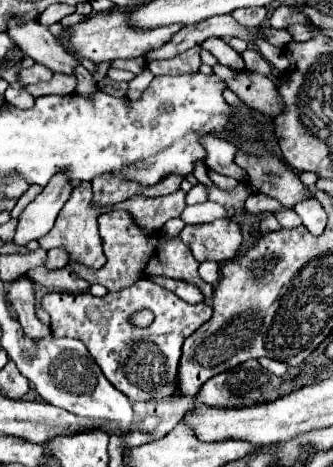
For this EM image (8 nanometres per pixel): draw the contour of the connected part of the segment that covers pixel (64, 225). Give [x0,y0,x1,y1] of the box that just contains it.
[38,182,104,268]

